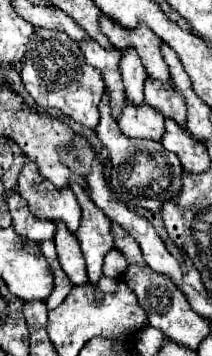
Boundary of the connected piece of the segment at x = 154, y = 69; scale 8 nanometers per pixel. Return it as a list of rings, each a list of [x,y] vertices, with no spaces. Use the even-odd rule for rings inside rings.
[[[106,16],[102,18],[100,24],[102,24],[104,34],[108,36],[108,40],[114,46],[120,46],[122,50],[134,48],[138,52],[138,56],[142,58],[142,64],[152,80],[158,80],[162,84],[170,82],[170,72],[168,72],[168,66],[160,52],[162,42],[160,42],[160,38],[154,38],[156,34],[152,34],[152,30],[128,30],[122,26],[112,26],[112,20]]]

